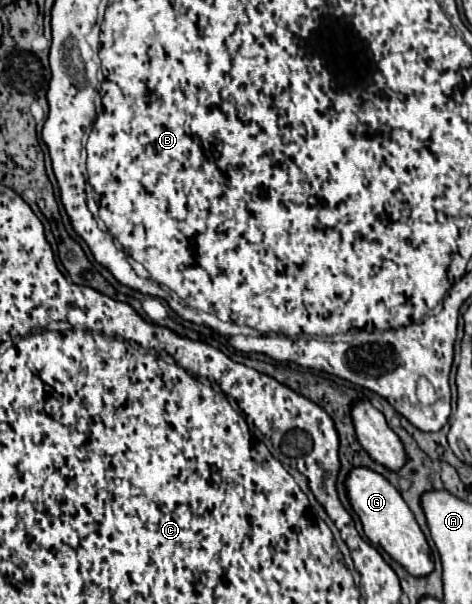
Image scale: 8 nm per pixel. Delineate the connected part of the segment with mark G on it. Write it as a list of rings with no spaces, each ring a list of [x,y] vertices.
[[[354,468],[348,478],[346,478],[346,490],[350,504],[354,512],[360,516],[364,534],[368,540],[376,546],[380,546],[386,554],[390,554],[392,560],[396,560],[404,570],[408,570],[412,576],[422,578],[434,572],[434,562],[432,562],[432,550],[426,542],[424,532],[420,530],[412,510],[400,498],[400,492],[378,472],[370,468]]]

